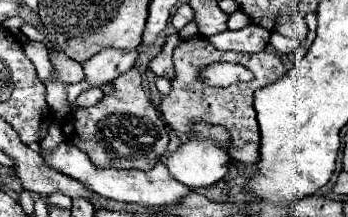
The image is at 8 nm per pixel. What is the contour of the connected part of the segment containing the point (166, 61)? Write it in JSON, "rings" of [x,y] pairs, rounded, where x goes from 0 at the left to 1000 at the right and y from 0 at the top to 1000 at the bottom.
{"rings":[[[509,147],[486,157],[480,184],[474,184],[474,203],[468,203],[468,221],[463,221],[463,240],[428,286],[428,313],[434,313],[451,350],[468,350],[468,359],[480,359],[480,369],[497,369],[503,323],[497,323],[491,258],[497,258],[497,230],[503,230],[503,212],[509,212],[514,194],[520,194],[520,175],[514,175]]]}

